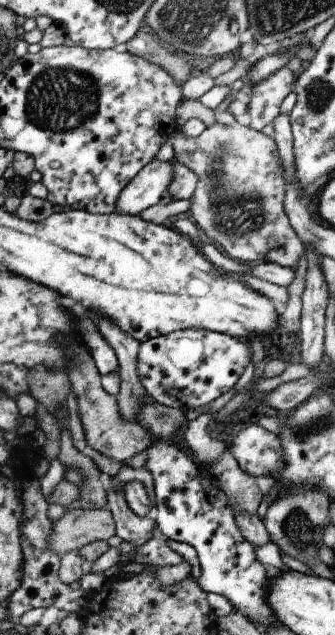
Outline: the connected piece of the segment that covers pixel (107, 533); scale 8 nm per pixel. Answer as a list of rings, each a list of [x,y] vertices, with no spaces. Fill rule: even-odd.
[[[66,509],[46,540],[48,548],[62,557],[68,552],[80,551],[92,542],[108,540],[116,535],[115,529],[110,510]]]

